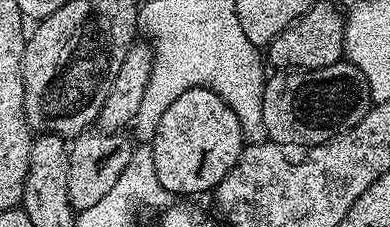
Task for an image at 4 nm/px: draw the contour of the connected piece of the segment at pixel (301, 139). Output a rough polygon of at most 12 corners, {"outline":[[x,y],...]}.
{"outline":[[363,71],[274,72],[263,127],[274,145],[312,147],[370,108]]}

